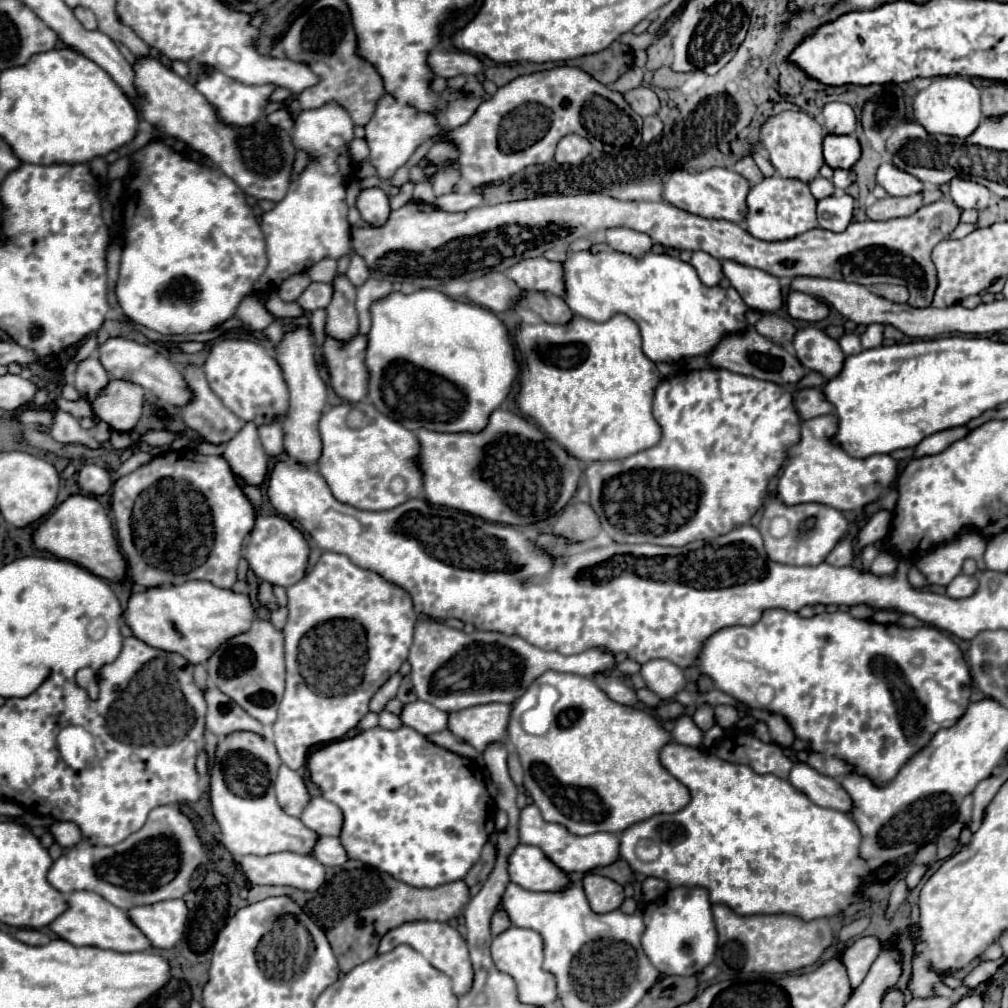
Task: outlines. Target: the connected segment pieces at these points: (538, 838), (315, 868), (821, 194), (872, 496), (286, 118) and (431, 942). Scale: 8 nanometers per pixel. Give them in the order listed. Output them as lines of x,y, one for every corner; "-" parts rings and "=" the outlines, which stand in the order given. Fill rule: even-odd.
535,804
525,806
521,810
519,838
523,844
539,846
565,872
591,872
593,868
609,866
615,860
619,860
619,836
607,834
607,832
597,832
597,834
589,834
589,836
575,836
563,824
545,822
=
277,852
267,856
247,854
239,860
251,884
279,884
315,892
325,884
325,866
313,856
=
817,176
813,182
809,182
809,188
811,188
811,194
817,200
823,200
823,198
827,198
827,196
831,196
835,192
833,182
827,180
827,178
821,178
821,176
=
817,416
801,424
801,442
793,446
789,464
779,478
779,498
793,506
803,502
821,502
837,510
859,512
865,504
883,496
899,474
899,460
889,454
877,454
869,458
853,458
839,444
833,442
839,430
837,416
=
277,110
277,112
269,114
269,116
267,116
267,120
269,120
273,126
281,126
283,130
293,128
293,120
291,120
291,116
289,116
289,112
287,112
287,110
=
409,922
409,924
403,924
399,928
393,928
389,930
383,938
381,938
381,944
379,944
379,954
385,954
389,950
393,950
395,946
399,944
409,944
411,948
419,950
437,970
445,972
451,982
453,982
453,992
457,996
463,996
471,990
471,984
473,984
473,968
471,968
471,960
469,960
469,952
467,952
467,944
465,940
459,936
459,932
455,928
451,928
449,924
445,922

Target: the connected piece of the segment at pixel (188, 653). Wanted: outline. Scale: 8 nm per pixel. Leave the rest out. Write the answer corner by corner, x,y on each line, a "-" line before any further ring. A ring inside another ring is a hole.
185,582
171,588
149,588
133,594
125,610
125,620
139,640
153,648
181,654
191,664
205,664
223,642
247,632
253,618
255,610
249,594
217,588
211,582

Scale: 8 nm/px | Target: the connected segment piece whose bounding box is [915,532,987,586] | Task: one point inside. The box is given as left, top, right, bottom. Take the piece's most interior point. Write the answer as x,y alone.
940,566

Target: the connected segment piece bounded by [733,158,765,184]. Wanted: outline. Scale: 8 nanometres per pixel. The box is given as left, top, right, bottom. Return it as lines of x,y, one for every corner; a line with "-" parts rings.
743,158
743,160
739,160
733,170
739,172
741,176
745,176
751,184
759,184
759,182
765,178
763,172
761,172
761,170
757,168
757,164
753,162
753,158

